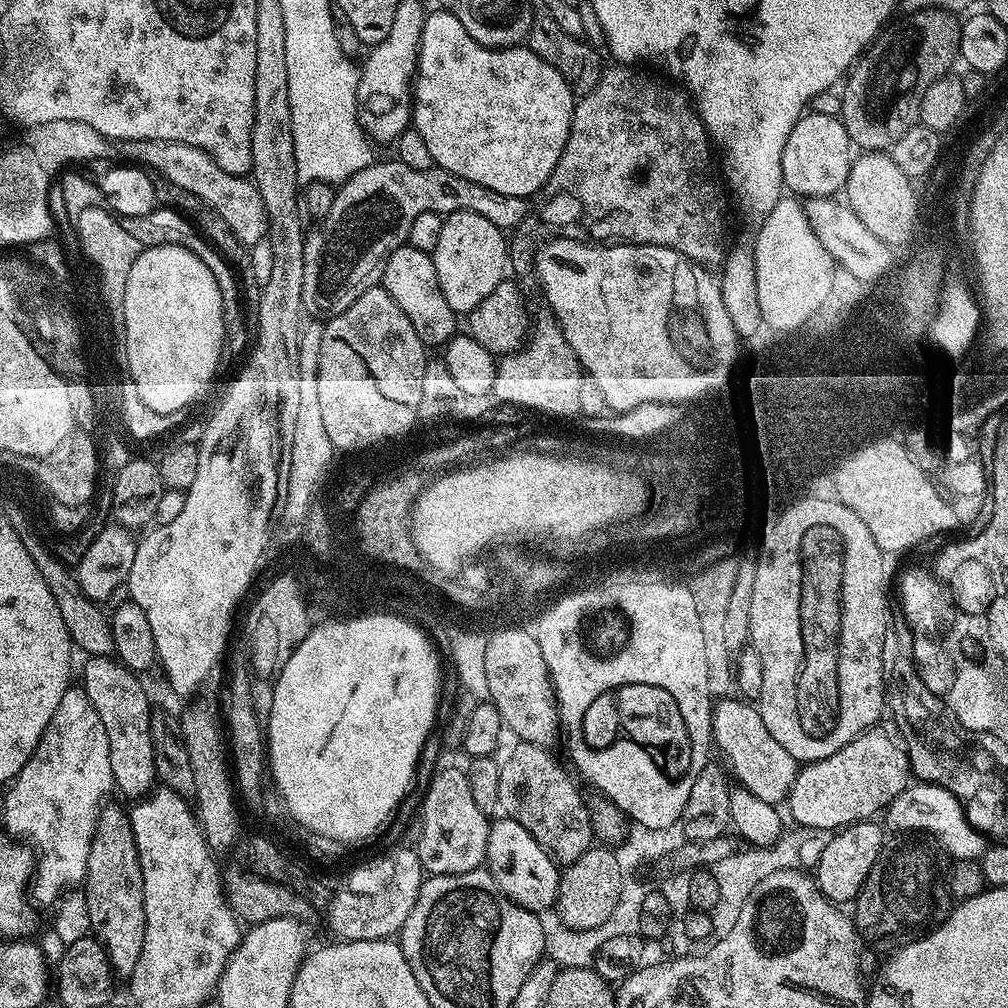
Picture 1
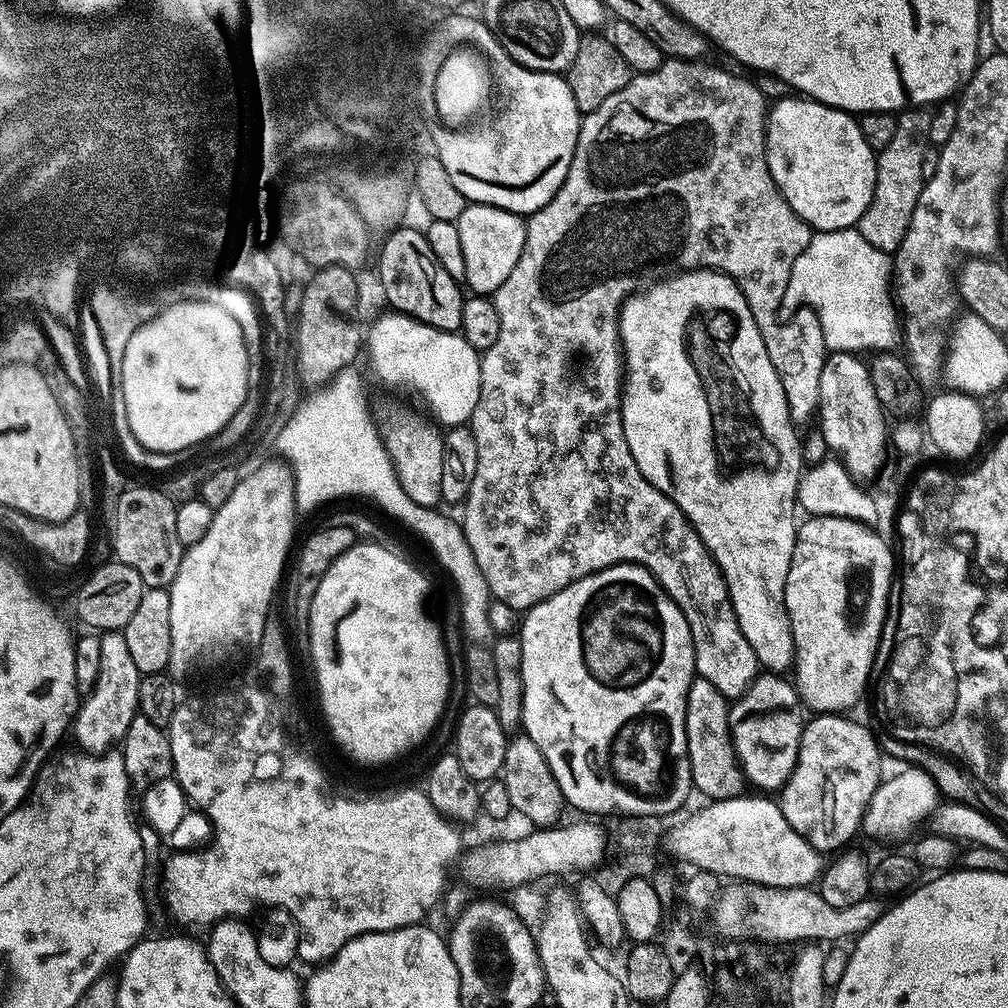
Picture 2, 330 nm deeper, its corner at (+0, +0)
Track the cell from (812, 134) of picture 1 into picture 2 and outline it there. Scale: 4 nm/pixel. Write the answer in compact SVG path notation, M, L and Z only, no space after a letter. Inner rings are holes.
M794 94L785 100L775 101L775 103L769 107L768 124L764 129L766 130L766 142L764 143L766 146L766 162L770 166L770 174L778 186L782 198L786 198L786 202L790 202L794 214L801 216L801 218L808 223L808 227L816 232L829 232L830 230L857 227L857 224L874 198L877 158L877 153L873 151L872 147L867 144L866 138L863 137L859 119L857 119L853 113L843 112L840 108L832 108L829 104L819 104L816 100L801 98L799 95Z

